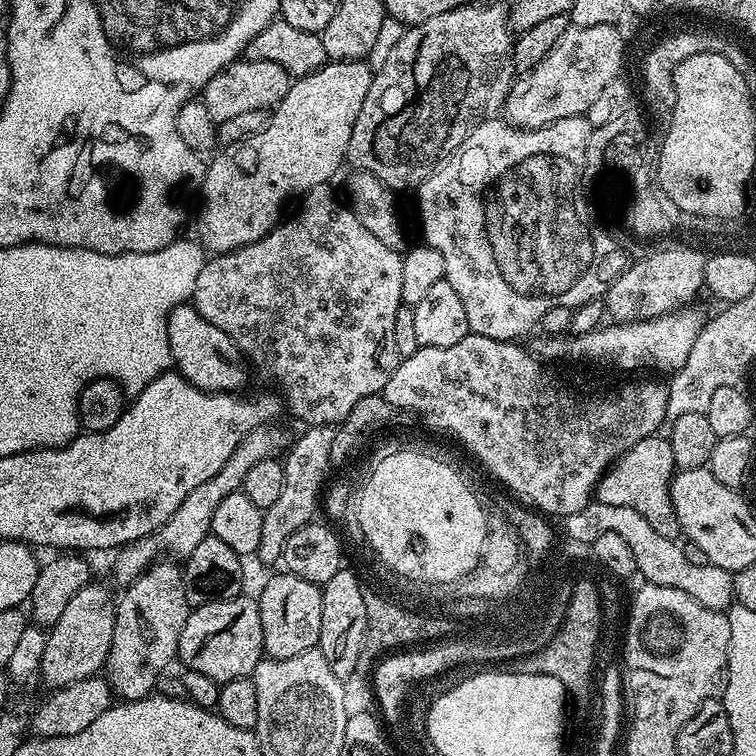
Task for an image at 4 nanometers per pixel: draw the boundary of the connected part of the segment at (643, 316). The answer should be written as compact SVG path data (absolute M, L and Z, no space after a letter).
M664 248L661 252L652 252L649 256L644 256L640 261L629 263L628 267L625 268L623 274L615 280L613 284L609 284L608 290L606 293L606 312L609 317L613 321L623 322L625 324L629 324L630 322L634 322L635 320L653 320L654 318L658 318L659 316L665 316L668 312L674 312L677 308L682 308L693 303L692 300L695 298L699 292L702 292L704 288L704 261L706 259L705 253L700 253L696 248Z

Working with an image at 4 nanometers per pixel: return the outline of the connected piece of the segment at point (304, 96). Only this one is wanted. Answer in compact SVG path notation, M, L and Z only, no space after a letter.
M338 60L326 62L318 70L293 79L287 94L271 109L268 124L262 131L237 144L221 147L220 153L217 151L211 157L213 160L207 161L204 182L198 189L199 195L204 195L204 201L200 204L195 235L209 253L236 252L250 242L258 242L258 238L281 223L280 211L291 196L303 197L314 186L331 181L340 163L345 163L352 127L358 118L358 110L362 110L362 102L366 102L373 75L373 69L363 60Z

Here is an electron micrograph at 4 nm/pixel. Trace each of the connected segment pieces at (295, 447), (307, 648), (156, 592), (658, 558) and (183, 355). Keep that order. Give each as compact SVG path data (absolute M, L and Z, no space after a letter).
M313 424L303 429L300 437L291 441L290 447L283 453L284 479L282 495L276 499L274 506L264 509L262 522L262 542L258 542L256 556L264 564L272 564L281 559L286 546L286 538L294 534L302 526L313 523L318 505L322 500L322 493L329 479L328 471L334 468L330 458L330 446L334 442L336 428L331 424Z
M280 570L277 576L265 582L258 595L265 657L274 660L294 658L294 654L313 651L319 645L323 597L321 585L306 582L306 578L298 578L287 570Z
M161 558L150 565L147 570L123 589L124 592L115 601L116 621L114 622L114 638L110 642L110 654L104 663L102 672L113 693L121 701L131 702L145 699L155 689L160 675L169 671L168 663L177 659L180 651L180 635L182 626L186 626L186 618L190 605L186 598L184 574L179 563L168 558Z
M593 502L587 504L578 514L567 516L563 524L568 531L567 539L581 540L584 546L591 546L602 534L619 534L629 543L630 550L634 550L637 573L641 577L644 575L643 579L649 584L682 590L682 594L690 594L694 602L702 602L702 606L723 613L727 613L734 603L732 573L722 570L722 566L690 562L683 547L679 543L676 545L677 541L673 537L658 534L658 530L654 530L654 526L650 526L650 522L646 522L646 518L638 514L638 510L630 510L630 506Z
M191 303L180 304L168 315L168 341L170 354L180 375L203 392L239 393L248 380L246 357L233 340L214 322L206 322Z

